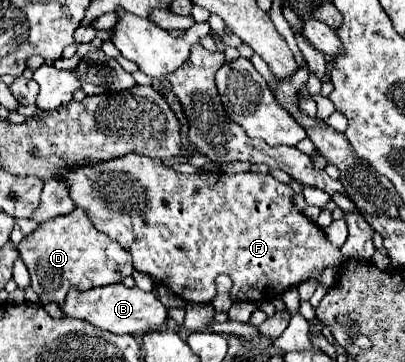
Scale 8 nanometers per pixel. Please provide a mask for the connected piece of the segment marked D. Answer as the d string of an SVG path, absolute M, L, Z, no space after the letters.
M75 208L71 214L55 216L43 222L35 232L17 244L17 250L31 274L31 288L39 294L43 306L49 302L63 304L71 288L85 292L91 288L117 284L127 276L127 272L133 272L131 254L107 234L99 232L79 208Z

